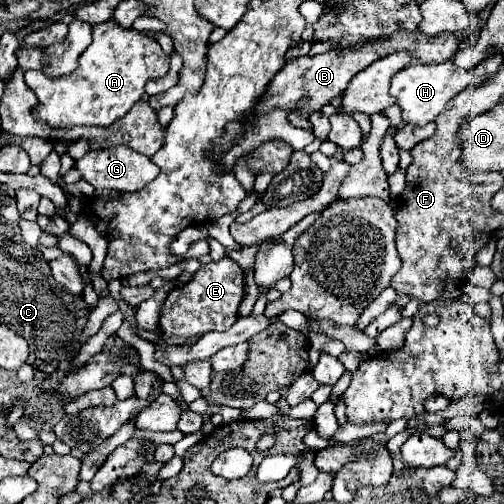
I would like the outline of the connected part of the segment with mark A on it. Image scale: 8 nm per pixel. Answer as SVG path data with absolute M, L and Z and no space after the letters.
M111 18L93 28L93 42L79 56L79 68L75 72L47 78L41 70L33 70L25 72L25 82L39 98L39 106L33 110L37 120L49 126L111 126L141 100L149 80L163 78L167 72L169 56L161 50L155 36L135 28L121 28Z

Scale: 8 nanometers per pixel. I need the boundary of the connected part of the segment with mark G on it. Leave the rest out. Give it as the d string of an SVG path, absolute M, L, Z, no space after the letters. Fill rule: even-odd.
M111 146L105 150L87 152L81 160L77 160L77 170L83 172L83 178L95 190L119 190L119 192L137 192L159 174L159 168L151 162L151 158L141 156L125 146Z

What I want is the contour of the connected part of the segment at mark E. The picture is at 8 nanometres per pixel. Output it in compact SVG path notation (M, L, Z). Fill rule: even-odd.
M223 258L219 262L203 264L201 270L183 286L177 286L169 292L163 310L159 326L165 332L165 336L183 336L183 338L201 338L205 332L217 330L225 332L229 330L239 314L239 304L245 294L245 272L233 262L231 258Z

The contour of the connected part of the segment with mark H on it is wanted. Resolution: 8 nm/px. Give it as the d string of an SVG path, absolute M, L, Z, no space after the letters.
M451 60L441 62L441 64L429 64L429 66L427 64L413 64L413 66L399 70L393 76L391 86L389 86L389 94L401 106L401 118L405 124L425 126L425 124L435 120L435 116L441 112L441 108L445 108L445 104L453 96L457 96L465 88L481 84L481 82L485 82L485 76L477 78L473 72L455 66Z

